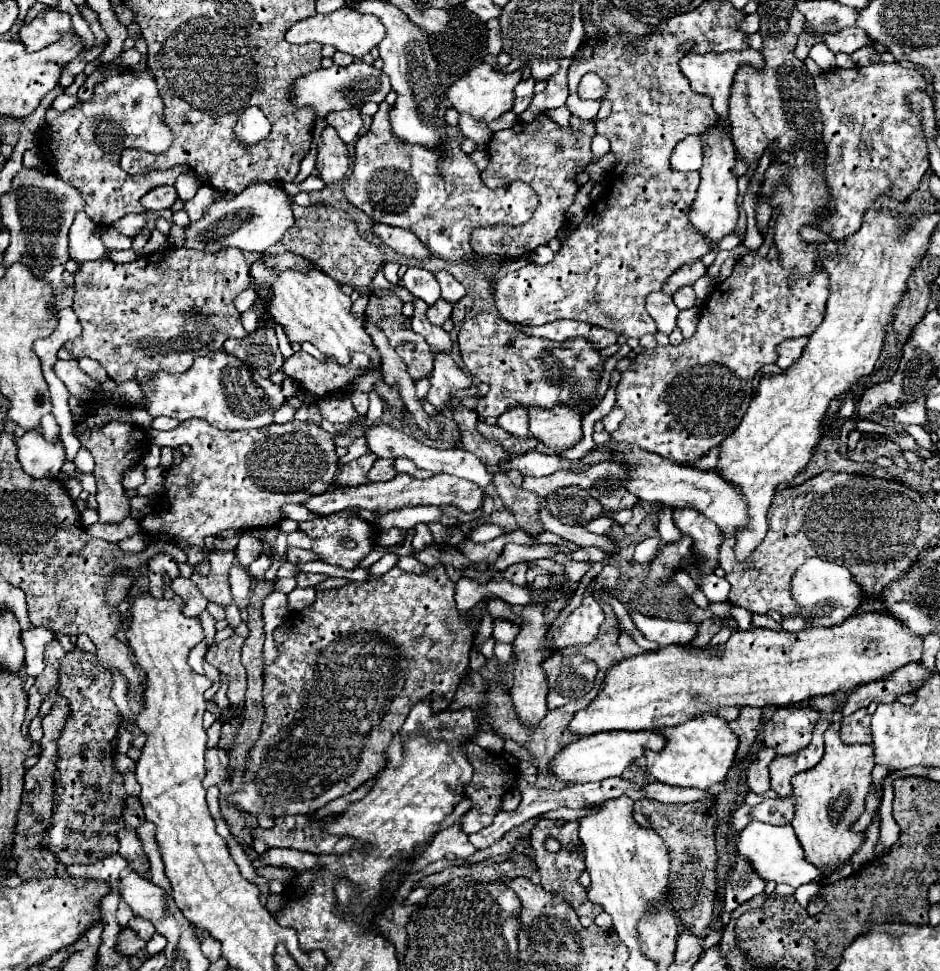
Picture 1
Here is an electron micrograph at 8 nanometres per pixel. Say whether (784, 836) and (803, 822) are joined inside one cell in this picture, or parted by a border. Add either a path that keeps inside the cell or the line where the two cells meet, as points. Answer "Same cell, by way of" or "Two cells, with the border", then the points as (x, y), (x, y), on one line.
Two cells, with the border (791, 823), (795, 836), (797, 836), (801, 848), (803, 848), (805, 858), (811, 864), (823, 869), (820, 877)

